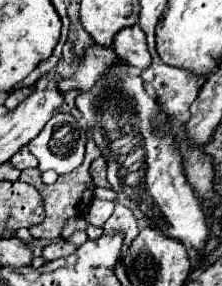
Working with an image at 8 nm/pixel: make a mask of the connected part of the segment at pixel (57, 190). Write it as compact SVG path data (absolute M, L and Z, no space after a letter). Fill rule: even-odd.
M88 130L88 144L86 144L84 164L80 164L74 172L60 176L52 186L48 186L48 184L42 182L42 176L40 176L42 172L40 172L38 168L22 170L20 180L36 186L38 192L42 194L42 200L44 200L46 218L44 218L40 224L30 226L30 234L32 234L34 238L38 238L38 240L56 240L56 238L60 238L60 232L62 232L64 224L66 224L70 218L82 216L82 214L88 210L88 206L90 206L90 202L92 202L92 196L94 196L94 188L96 188L96 184L94 184L94 180L92 180L92 176L90 176L90 164L92 164L92 160L96 160L96 158L100 158L100 156L102 156L102 152L100 152L100 148L98 148L96 142L94 142L92 132Z

